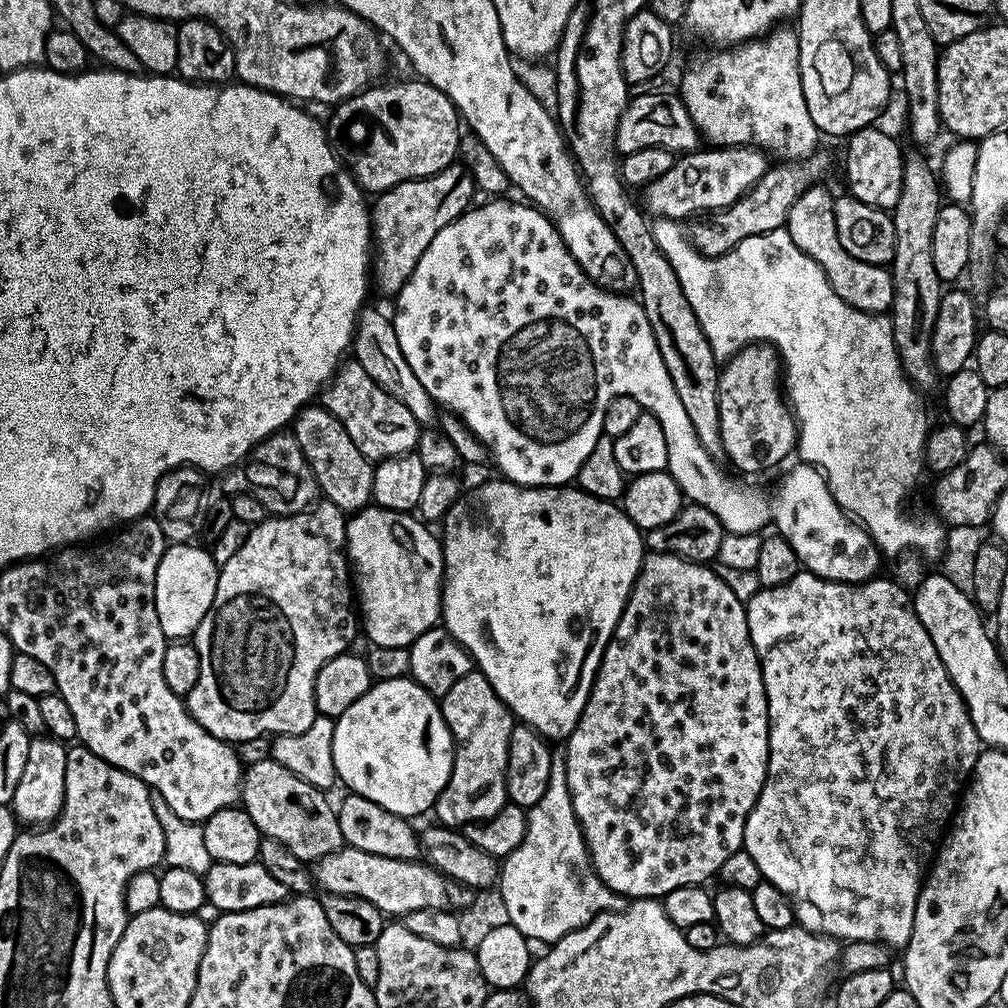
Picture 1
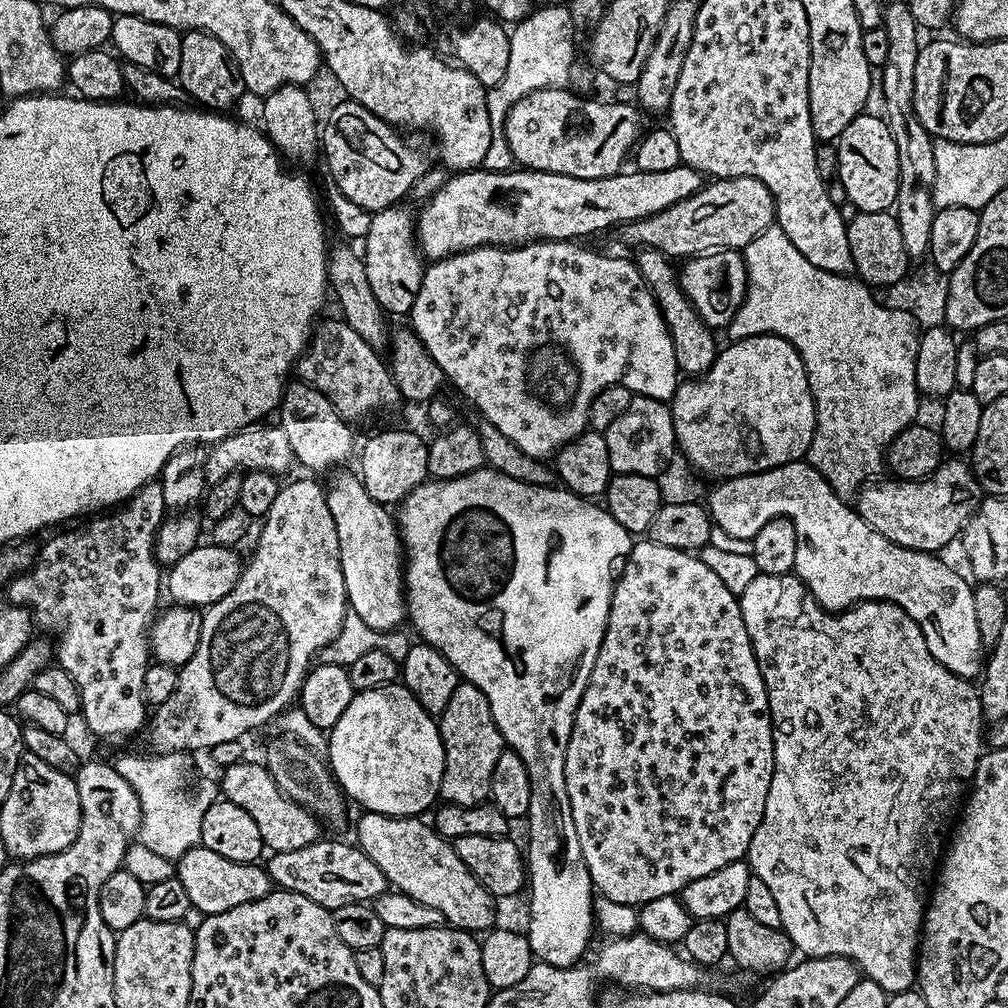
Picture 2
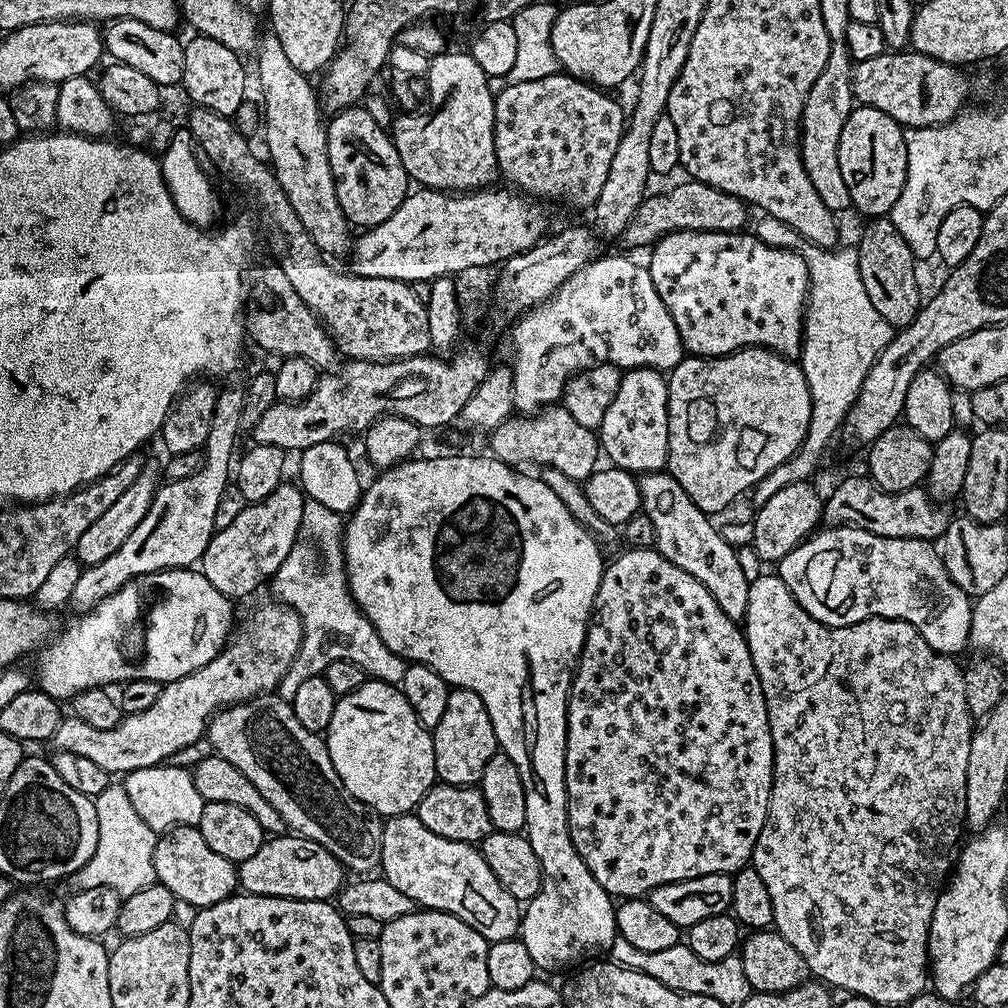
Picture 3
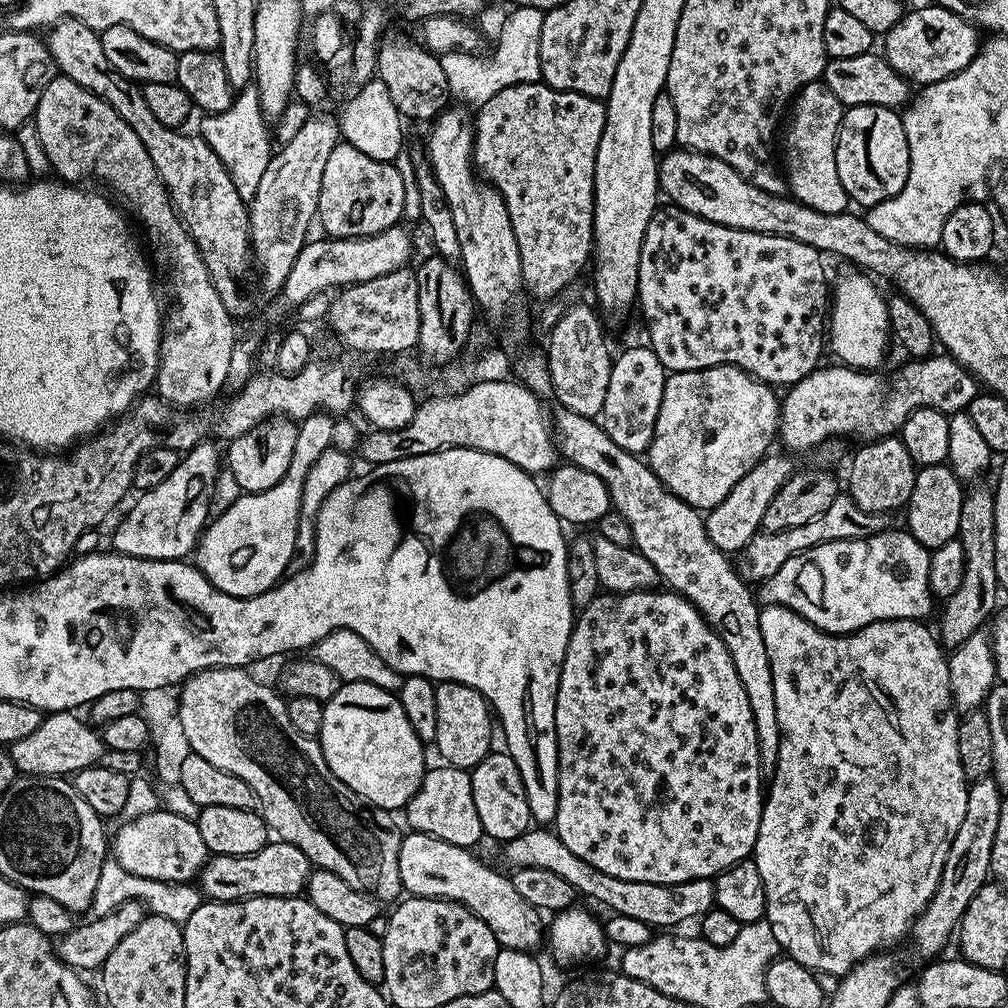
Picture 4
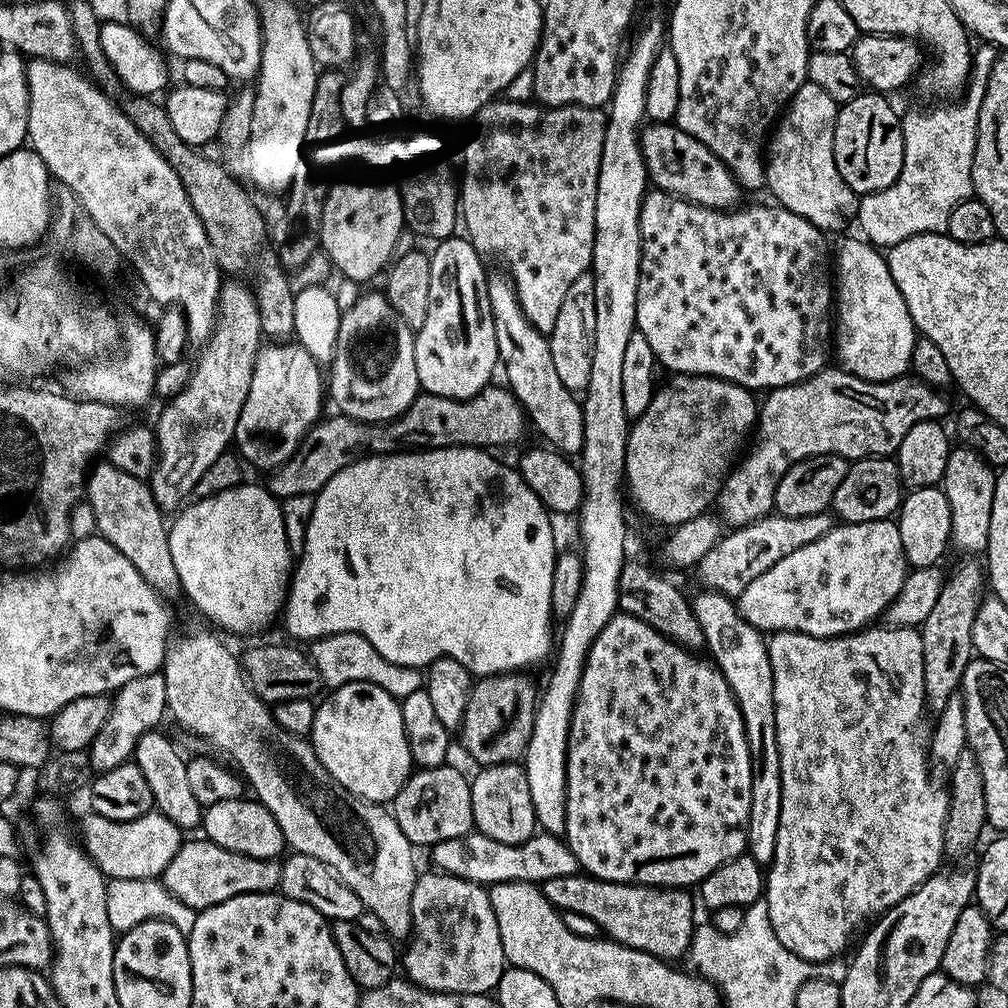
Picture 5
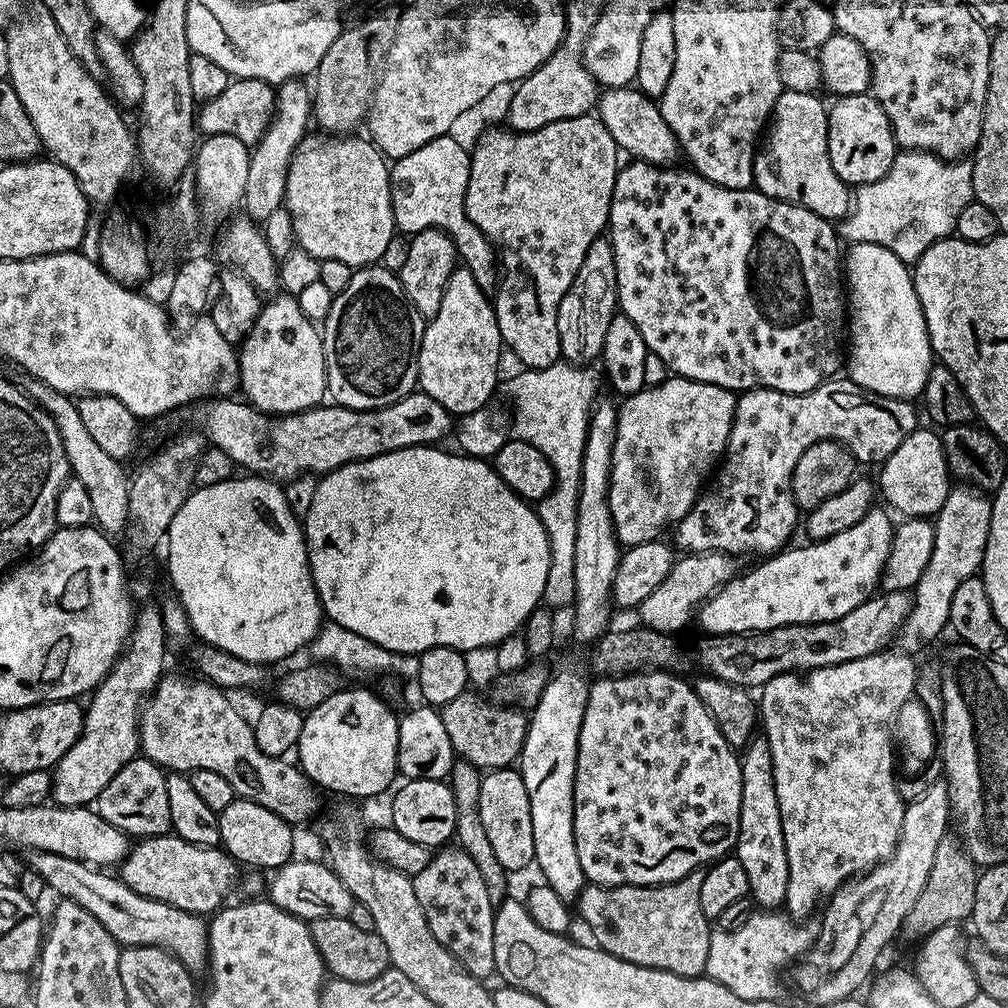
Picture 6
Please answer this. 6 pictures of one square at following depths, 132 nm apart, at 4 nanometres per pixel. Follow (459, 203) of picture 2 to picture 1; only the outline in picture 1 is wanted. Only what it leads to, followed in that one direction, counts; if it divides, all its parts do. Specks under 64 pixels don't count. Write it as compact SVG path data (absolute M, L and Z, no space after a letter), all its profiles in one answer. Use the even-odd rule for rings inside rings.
M737 144L727 148L704 146L683 153L674 166L662 174L662 178L646 185L642 192L642 204L653 217L678 221L683 221L684 216L719 212L747 194L760 181L762 174L766 174L768 167L769 157L758 148Z

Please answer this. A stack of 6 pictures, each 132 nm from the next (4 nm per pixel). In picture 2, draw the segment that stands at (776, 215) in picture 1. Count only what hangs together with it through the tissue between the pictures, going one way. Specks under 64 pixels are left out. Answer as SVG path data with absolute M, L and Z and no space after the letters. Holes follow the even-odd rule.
M739 176L729 180L713 179L690 194L690 198L666 206L666 210L619 225L618 233L628 244L653 248L669 258L691 258L717 250L743 250L758 234L773 227L775 218L776 203L770 190L762 186L758 178Z

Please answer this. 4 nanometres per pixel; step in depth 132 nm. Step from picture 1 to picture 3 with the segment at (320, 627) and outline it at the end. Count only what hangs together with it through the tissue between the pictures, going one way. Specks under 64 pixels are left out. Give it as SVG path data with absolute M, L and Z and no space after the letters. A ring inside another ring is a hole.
M271 602L248 612L244 617L239 617L238 623L233 627L232 635L228 637L228 643L206 666L194 670L177 680L170 680L161 687L158 694L158 702L142 710L142 714L130 714L124 716L110 730L97 730L82 722L77 716L69 715L61 719L56 733L52 735L51 747L58 752L78 754L81 758L90 758L102 770L109 774L127 774L132 771L142 770L143 767L154 767L171 761L171 756L179 754L183 748L196 744L208 731L208 722L222 708L229 708L231 704L241 704L244 700L253 700L261 694L271 693L279 689L280 680L290 670L294 658L300 649L300 643L304 637L304 622L300 619L299 612L286 604Z

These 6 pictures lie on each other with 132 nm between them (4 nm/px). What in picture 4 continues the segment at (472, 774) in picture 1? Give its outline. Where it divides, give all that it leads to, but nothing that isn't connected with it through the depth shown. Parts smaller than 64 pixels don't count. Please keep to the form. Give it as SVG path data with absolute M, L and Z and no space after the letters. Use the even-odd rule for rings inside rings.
M453 680L439 681L436 684L434 699L438 705L438 730L434 747L440 751L440 756L444 759L441 761L453 768L465 770L475 768L478 762L482 762L482 758L488 756L493 747L494 713L488 699L478 690Z

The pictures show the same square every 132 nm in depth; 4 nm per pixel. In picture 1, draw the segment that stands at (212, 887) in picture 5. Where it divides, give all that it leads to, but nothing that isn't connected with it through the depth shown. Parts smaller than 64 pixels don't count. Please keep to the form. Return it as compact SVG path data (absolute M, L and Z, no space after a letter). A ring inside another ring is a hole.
M342 846L334 854L326 854L311 865L310 871L317 889L320 887L320 890L330 895L365 899L392 918L403 918L412 910L438 910L448 908L452 904L465 903L465 889L460 886L453 887L431 864L382 858L382 854L370 854L366 850L358 850L351 846Z

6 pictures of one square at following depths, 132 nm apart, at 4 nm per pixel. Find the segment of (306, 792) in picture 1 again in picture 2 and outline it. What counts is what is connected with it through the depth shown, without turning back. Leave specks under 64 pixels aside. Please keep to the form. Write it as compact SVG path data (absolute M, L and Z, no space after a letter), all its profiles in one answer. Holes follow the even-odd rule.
M240 760L237 764L230 765L218 777L218 787L223 799L234 802L234 806L242 806L242 810L246 810L250 818L254 818L269 853L302 850L302 846L310 846L315 840L321 839L321 821L298 802L291 800L278 786L278 782L274 782L263 763L251 764L248 760Z

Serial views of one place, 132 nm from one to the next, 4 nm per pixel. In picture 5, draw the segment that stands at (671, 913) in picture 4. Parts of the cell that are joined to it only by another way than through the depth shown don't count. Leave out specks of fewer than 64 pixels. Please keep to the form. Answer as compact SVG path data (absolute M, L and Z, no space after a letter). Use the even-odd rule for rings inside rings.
M475 830L458 838L446 838L446 842L431 845L432 860L439 871L469 880L481 886L505 884L524 880L528 884L543 885L544 881L559 876L574 876L581 871L579 862L568 849L567 843L551 834L531 836L521 844L494 842L486 834Z

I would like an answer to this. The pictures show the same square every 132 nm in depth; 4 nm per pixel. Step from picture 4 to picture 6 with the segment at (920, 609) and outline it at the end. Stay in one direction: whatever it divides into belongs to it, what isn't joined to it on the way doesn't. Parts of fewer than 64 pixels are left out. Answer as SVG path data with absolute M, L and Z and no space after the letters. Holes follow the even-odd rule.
M876 506L862 518L862 522L850 526L850 530L842 534L834 534L825 540L805 543L805 548L789 547L781 551L775 557L780 592L760 592L760 576L756 572L748 572L745 576L737 575L729 584L724 584L710 599L700 605L698 624L700 620L705 633L721 636L731 632L765 632L791 624L830 622L850 614L854 606L862 606L862 602L869 600L880 584L880 575L884 572L886 558L892 549L894 520L891 518L893 519L883 507Z

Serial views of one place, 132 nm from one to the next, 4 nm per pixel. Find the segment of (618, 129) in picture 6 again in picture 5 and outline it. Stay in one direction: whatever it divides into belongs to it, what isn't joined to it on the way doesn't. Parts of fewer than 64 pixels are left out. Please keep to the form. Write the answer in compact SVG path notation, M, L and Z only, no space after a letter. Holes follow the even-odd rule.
M649 123L641 131L640 149L644 151L644 165L651 183L659 191L707 208L731 210L741 203L742 189L730 169L711 150L702 146L698 138L686 134L675 123Z

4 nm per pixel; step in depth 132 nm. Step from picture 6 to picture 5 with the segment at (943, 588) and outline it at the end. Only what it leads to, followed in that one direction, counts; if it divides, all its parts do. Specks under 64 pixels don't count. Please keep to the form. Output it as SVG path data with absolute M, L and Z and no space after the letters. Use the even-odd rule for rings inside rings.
M956 446L949 451L942 487L946 500L950 502L952 544L958 551L964 552L960 554L980 554L987 549L996 477L997 473L992 465L986 463L974 449Z

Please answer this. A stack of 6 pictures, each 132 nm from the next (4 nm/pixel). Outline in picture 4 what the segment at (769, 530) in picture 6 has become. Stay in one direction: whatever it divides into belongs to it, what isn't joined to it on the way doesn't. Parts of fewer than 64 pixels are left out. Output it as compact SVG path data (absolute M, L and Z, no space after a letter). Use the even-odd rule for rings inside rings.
M933 354L923 358L912 358L907 361L909 364L904 364L888 381L884 381L882 377L876 376L875 371L872 370L857 370L855 368L849 368L847 366L835 366L836 368L827 368L827 366L821 366L816 369L816 371L810 373L806 378L802 378L796 384L791 385L787 389L788 392L785 396L782 396L780 400L780 427L778 429L778 440L779 443L784 443L785 449L791 450L793 453L804 452L807 450L814 450L819 446L819 444L825 444L828 440L835 440L837 438L845 438L844 436L861 436L859 439L861 441L867 442L870 440L879 440L882 436L891 436L893 434L899 433L900 429L904 427L906 418L910 418L910 414L914 414L914 410L919 408L933 408L939 412L945 414L951 414L954 412L962 412L967 410L970 406L970 402L978 394L978 381L972 373L967 372L960 363L957 362L952 356L947 354Z

